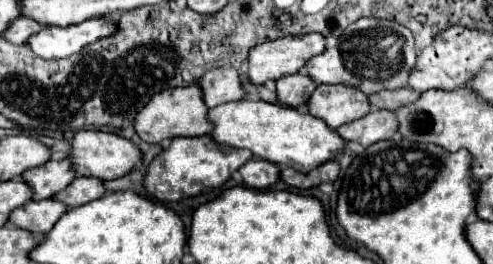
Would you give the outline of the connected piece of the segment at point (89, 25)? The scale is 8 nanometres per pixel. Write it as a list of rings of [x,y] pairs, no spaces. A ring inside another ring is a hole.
[[[94,17],[94,19],[86,19],[86,21],[70,25],[70,27],[42,27],[42,31],[38,35],[32,35],[28,43],[30,43],[32,51],[42,59],[62,59],[62,57],[70,57],[70,55],[78,53],[82,47],[94,43],[96,39],[114,35],[116,31],[118,31],[116,21],[112,21],[108,17]]]

